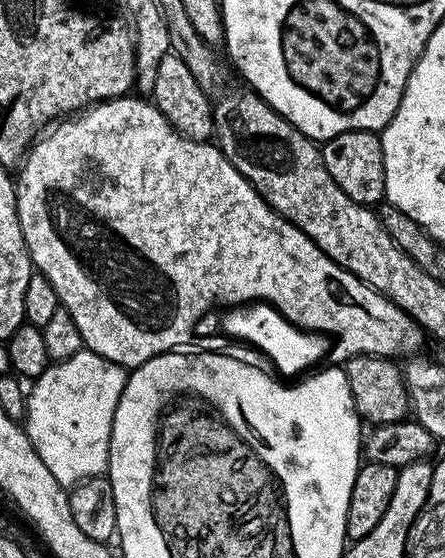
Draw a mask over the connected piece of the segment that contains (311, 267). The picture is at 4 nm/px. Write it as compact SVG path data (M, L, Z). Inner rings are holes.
M127 95L125 97L113 97L110 101L103 101L93 107L87 108L85 111L79 112L73 119L62 119L57 122L45 134L46 141L43 139L35 140L32 148L27 152L24 160L21 162L20 168L16 173L16 188L18 191L18 222L20 223L20 231L24 235L24 243L26 249L30 253L30 264L37 272L44 275L44 279L48 279L48 283L52 283L52 287L58 296L58 304L61 308L70 305L70 301L74 301L74 309L67 309L68 315L72 316L72 323L76 323L76 331L80 331L80 335L90 333L90 325L86 325L86 321L90 321L90 313L94 313L94 301L102 301L102 297L98 297L98 283L93 276L82 266L83 261L76 256L71 244L63 238L64 233L68 229L68 225L76 221L80 226L86 228L83 230L91 230L98 223L98 217L106 217L106 221L110 221L110 225L118 225L118 233L126 233L126 237L130 237L130 241L134 241L134 245L138 245L138 249L146 249L146 253L150 253L150 257L154 257L154 261L158 261L158 265L166 265L166 269L170 269L170 273L174 273L174 277L182 277L182 305L186 308L186 317L194 317L189 312L194 303L198 303L198 297L222 297L228 291L246 291L246 289L256 289L256 291L268 291L272 287L278 285L278 291L296 291L296 293L306 293L306 297L312 297L312 301L324 299L324 307L328 313L328 332L325 335L337 335L342 337L342 346L348 347L348 351L354 349L362 349L365 353L372 357L388 357L397 358L397 353L406 353L405 355L414 355L419 352L418 349L422 345L422 337L424 338L424 330L409 313L406 313L396 303L392 303L382 293L377 293L371 285L366 285L356 275L352 275L349 269L340 267L330 258L328 253L320 249L318 244L312 240L304 231L300 231L294 224L285 217L279 215L273 207L268 204L263 197L254 190L248 179L244 179L244 175L240 175L240 171L236 171L236 167L232 167L232 163L222 154L217 144L207 143L204 141L187 141L181 137L178 132L168 123L168 119L159 111L157 105L149 100L141 101L135 95Z

